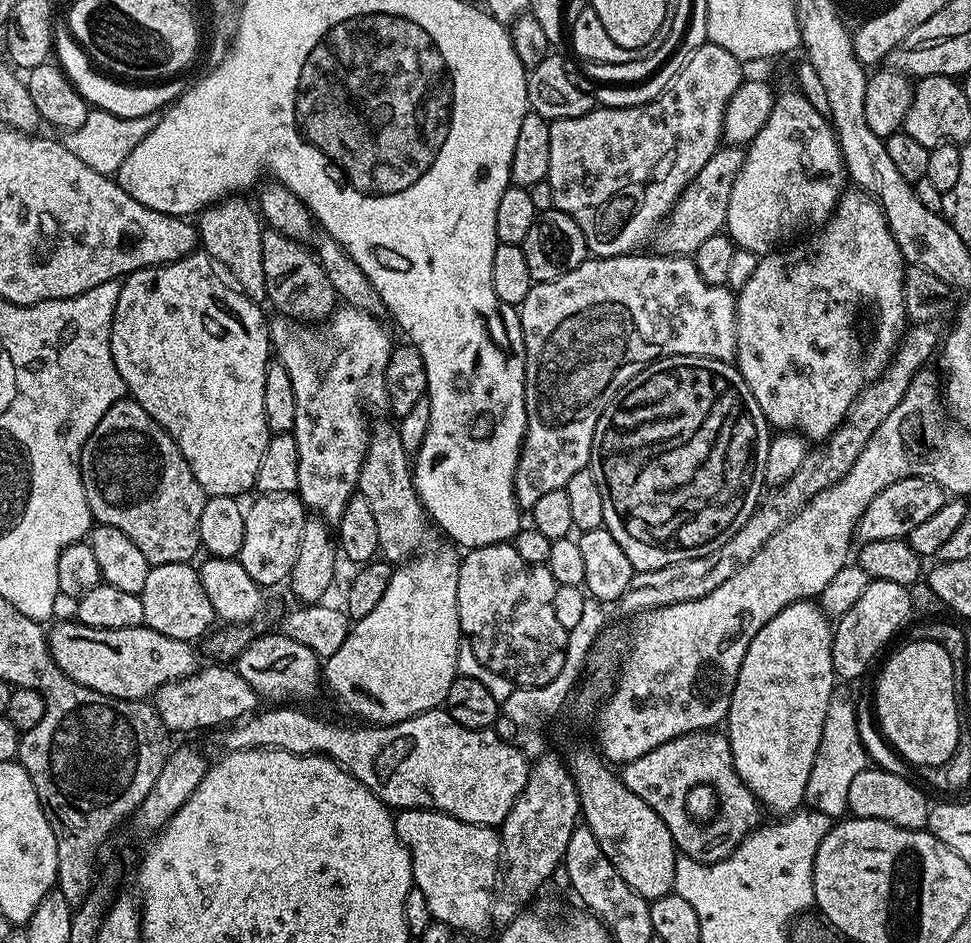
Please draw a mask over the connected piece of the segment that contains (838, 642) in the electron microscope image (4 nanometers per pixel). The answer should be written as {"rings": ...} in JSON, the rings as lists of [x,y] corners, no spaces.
{"rings":[[[869,580],[862,598],[835,621],[832,634],[832,661],[841,681],[856,680],[872,664],[872,659],[888,644],[888,639],[903,626],[912,612],[912,596],[907,587],[898,582]]]}

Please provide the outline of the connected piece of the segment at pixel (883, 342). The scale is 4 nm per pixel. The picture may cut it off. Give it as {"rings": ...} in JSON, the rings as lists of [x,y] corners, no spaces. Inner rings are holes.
{"rings":[[[848,190],[841,195],[836,209],[832,211],[828,223],[815,233],[816,236],[805,248],[777,250],[761,255],[756,261],[756,269],[746,286],[738,289],[736,296],[736,359],[742,378],[750,386],[750,394],[754,394],[754,402],[762,410],[773,429],[794,432],[809,442],[823,442],[846,418],[850,406],[858,398],[865,384],[872,384],[884,372],[884,367],[892,361],[892,354],[900,346],[906,331],[906,313],[904,310],[904,273],[906,261],[902,250],[898,250],[898,242],[894,242],[894,234],[886,222],[886,214],[880,203],[867,192]]]}

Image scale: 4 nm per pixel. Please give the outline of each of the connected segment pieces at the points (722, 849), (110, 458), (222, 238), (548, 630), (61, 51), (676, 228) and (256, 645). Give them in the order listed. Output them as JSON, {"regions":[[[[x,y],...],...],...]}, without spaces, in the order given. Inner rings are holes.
{"regions":[[[[723,731],[687,732],[685,736],[679,736],[650,750],[650,754],[642,754],[642,758],[634,758],[619,769],[618,775],[624,784],[642,799],[656,800],[656,812],[660,813],[662,821],[669,827],[677,849],[683,855],[703,864],[713,864],[726,859],[754,829],[761,827],[762,805],[748,789],[746,782],[742,782],[732,761],[730,742]],[[695,780],[712,780],[722,792],[722,818],[712,826],[712,830],[698,830],[698,826],[690,824],[680,804],[680,800],[688,792],[688,787]]],[[[125,398],[114,402],[106,414],[94,426],[90,438],[84,440],[80,463],[78,465],[78,484],[84,489],[86,502],[92,511],[96,524],[114,526],[146,554],[149,565],[186,564],[195,552],[201,551],[200,519],[206,493],[194,478],[182,450],[170,438],[170,434],[136,400]]],[[[232,194],[227,200],[204,209],[198,220],[198,240],[203,251],[231,277],[235,287],[249,300],[263,301],[266,297],[266,274],[262,271],[262,220],[257,209],[239,195]]],[[[505,542],[503,544],[491,544],[490,546],[478,546],[477,548],[467,549],[463,553],[460,561],[460,569],[458,570],[458,618],[460,619],[460,630],[463,639],[468,640],[470,646],[473,647],[474,654],[482,666],[491,668],[495,672],[499,672],[502,676],[507,676],[517,685],[525,688],[542,687],[551,679],[555,679],[566,657],[566,646],[568,632],[558,622],[558,617],[554,615],[554,590],[557,582],[551,576],[551,570],[547,564],[531,564],[525,562],[518,554],[515,543]]],[[[58,16],[53,19],[52,37],[57,63],[70,78],[72,85],[91,107],[114,114],[115,117],[136,118],[155,115],[175,103],[175,100],[188,87],[187,81],[180,80],[182,78],[174,78],[165,82],[129,82],[96,69],[92,65],[91,57],[72,35],[65,17]]],[[[720,146],[715,154],[707,160],[698,170],[696,177],[686,185],[682,194],[672,205],[672,211],[664,217],[651,237],[650,244],[661,256],[686,256],[691,257],[706,242],[706,238],[714,238],[725,231],[728,222],[728,207],[730,206],[731,191],[734,190],[735,179],[738,178],[743,168],[745,149],[740,146]]],[[[281,634],[257,635],[236,657],[234,667],[250,682],[257,696],[268,702],[304,702],[300,700],[310,699],[322,684],[321,658],[308,646]]]]}

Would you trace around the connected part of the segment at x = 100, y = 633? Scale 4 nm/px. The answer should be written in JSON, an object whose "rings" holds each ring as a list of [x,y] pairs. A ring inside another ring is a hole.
{"rings":[[[75,618],[56,624],[48,632],[48,649],[54,662],[74,682],[98,694],[119,700],[147,701],[162,686],[198,670],[196,652],[191,643],[178,638],[166,638],[147,626],[122,630],[98,630]]]}

